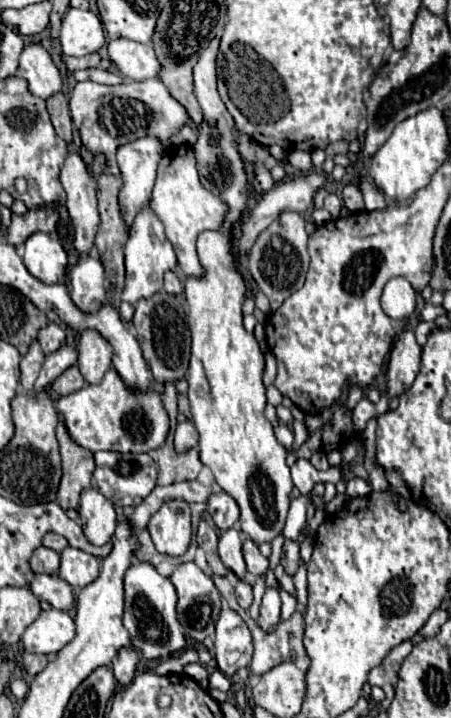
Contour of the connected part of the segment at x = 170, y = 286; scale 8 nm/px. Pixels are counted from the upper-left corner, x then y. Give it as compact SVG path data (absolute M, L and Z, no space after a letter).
M175 272L165 274L165 290L171 292L171 294L181 294L183 292L183 286L181 286L181 282L179 282Z

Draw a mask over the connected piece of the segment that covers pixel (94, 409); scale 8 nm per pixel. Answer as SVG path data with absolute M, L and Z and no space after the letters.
M109 368L101 384L87 384L79 392L59 398L55 408L63 414L71 438L91 452L113 450L141 454L157 450L169 434L169 416L163 408L161 396L153 388L129 390L113 368Z

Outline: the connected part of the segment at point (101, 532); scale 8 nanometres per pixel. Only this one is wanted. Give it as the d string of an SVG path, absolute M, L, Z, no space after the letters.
M87 488L81 492L79 502L79 518L83 524L83 532L91 544L105 544L111 540L115 526L117 526L117 514L111 504L97 488Z

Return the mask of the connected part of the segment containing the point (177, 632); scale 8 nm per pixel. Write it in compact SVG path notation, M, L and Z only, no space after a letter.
M135 562L125 572L125 616L123 624L131 634L131 646L141 650L141 654L149 660L163 660L173 656L175 652L185 648L185 636L181 632L181 624L175 614L175 586L169 578L161 576L153 564Z

